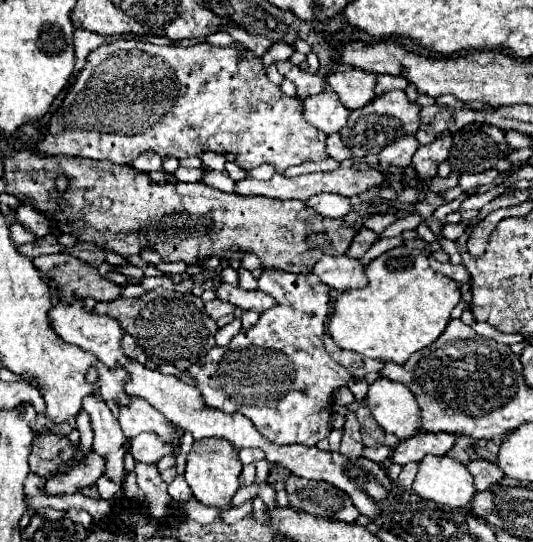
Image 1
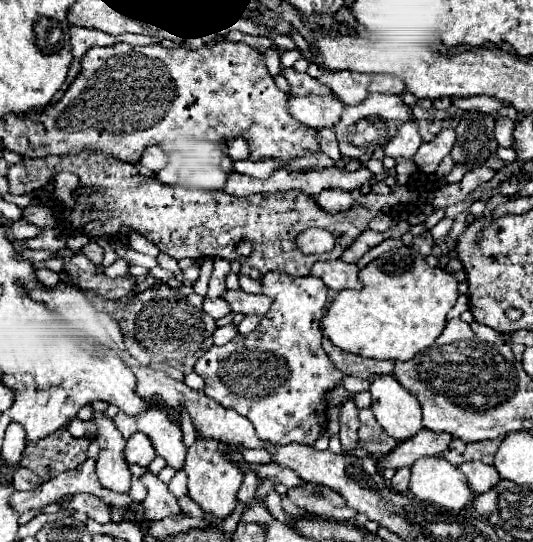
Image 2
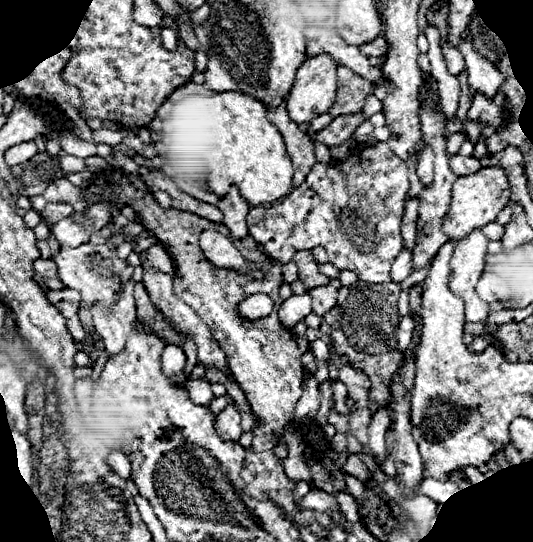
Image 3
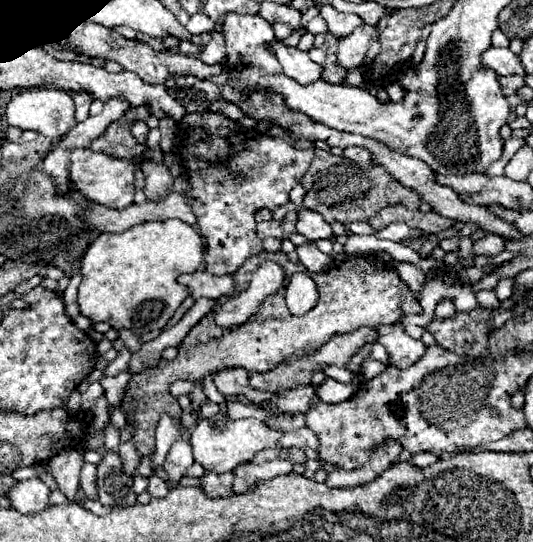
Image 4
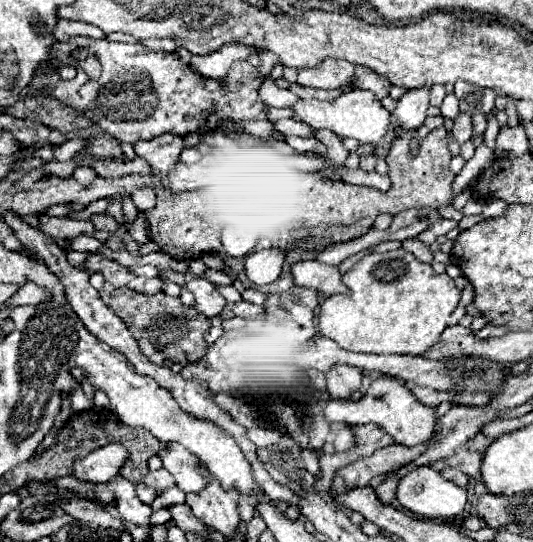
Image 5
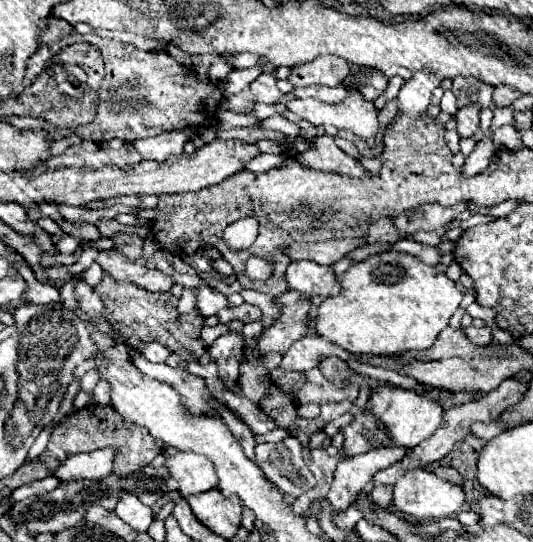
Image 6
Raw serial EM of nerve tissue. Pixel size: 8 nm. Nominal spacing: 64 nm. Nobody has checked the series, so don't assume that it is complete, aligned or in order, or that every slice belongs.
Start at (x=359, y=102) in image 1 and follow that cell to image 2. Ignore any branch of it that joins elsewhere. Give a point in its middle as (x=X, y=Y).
(x=351, y=88)

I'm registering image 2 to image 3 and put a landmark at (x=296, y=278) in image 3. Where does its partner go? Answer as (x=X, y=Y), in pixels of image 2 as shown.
(x=245, y=292)

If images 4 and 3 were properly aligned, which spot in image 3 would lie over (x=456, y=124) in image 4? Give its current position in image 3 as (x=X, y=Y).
(x=458, y=416)

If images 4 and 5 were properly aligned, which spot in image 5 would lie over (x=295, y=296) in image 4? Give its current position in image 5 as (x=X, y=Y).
(x=247, y=239)

